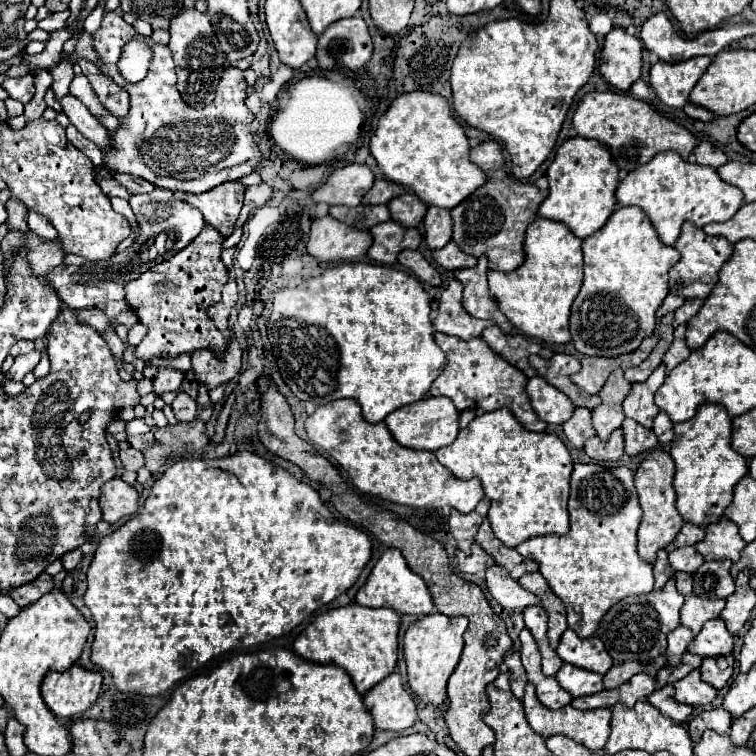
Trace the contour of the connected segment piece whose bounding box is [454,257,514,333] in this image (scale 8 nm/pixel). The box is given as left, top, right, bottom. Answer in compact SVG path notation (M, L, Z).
M478 257L478 263L470 269L456 269L454 271L456 279L464 285L462 305L470 315L474 315L478 319L490 319L504 333L512 333L512 329L514 329L512 323L504 317L504 313L498 309L496 301L490 297L486 273L488 273L486 257Z

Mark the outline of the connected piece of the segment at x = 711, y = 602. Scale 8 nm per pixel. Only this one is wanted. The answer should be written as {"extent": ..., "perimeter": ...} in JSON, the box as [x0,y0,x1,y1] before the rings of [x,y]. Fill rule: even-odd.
{"extent":[680,595,724,635],"perimeter":[[[690,595],[686,599],[686,603],[682,605],[680,615],[682,615],[682,623],[686,627],[690,627],[694,635],[698,635],[700,629],[702,629],[702,625],[708,619],[718,617],[722,609],[724,609],[724,601],[722,599],[702,599],[702,597]]]}

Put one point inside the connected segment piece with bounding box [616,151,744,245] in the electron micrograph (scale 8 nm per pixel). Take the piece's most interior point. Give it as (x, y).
(671, 190)

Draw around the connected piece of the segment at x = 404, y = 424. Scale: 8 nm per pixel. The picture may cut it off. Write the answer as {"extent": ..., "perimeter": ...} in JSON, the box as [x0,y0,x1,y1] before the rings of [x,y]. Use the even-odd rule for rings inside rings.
{"extent":[386,397,460,451],"perimeter":[[[432,397],[432,399],[422,399],[418,403],[410,403],[406,407],[396,409],[386,417],[386,425],[392,433],[392,437],[410,449],[426,449],[426,451],[436,451],[438,447],[450,445],[460,427],[458,427],[458,409],[454,403],[446,397]]]}

